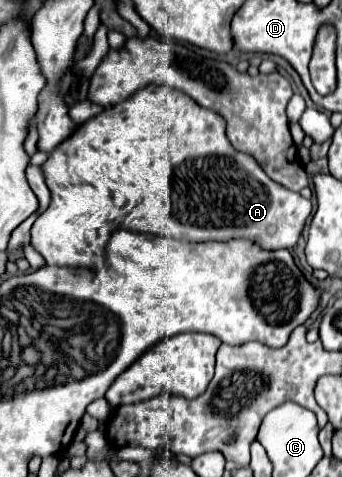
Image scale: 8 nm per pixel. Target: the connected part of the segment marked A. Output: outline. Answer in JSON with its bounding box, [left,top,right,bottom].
[31,84,313,272]

